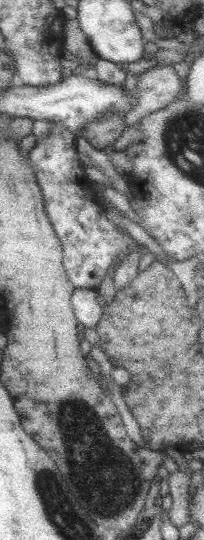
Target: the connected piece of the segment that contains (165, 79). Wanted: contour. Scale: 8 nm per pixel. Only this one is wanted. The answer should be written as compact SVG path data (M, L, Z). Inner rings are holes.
M171 64L154 65L137 77L137 105L126 118L127 127L138 125L147 115L168 107L183 97L187 86L182 88L182 76Z

